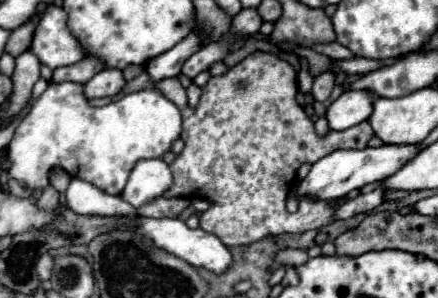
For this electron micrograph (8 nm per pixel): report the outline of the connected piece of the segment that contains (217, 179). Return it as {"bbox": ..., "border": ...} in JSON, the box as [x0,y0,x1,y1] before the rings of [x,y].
{"bbox":[89,52,373,246],"border":[[[253,52],[225,76],[213,76],[201,88],[203,94],[197,108],[189,108],[187,94],[177,78],[153,82],[147,72],[127,81],[118,95],[89,102],[100,107],[145,88],[157,88],[169,98],[183,116],[181,138],[185,148],[177,154],[173,164],[169,164],[173,186],[165,192],[165,198],[207,198],[211,208],[199,216],[199,226],[205,232],[215,234],[225,246],[241,246],[263,240],[265,236],[317,230],[331,224],[335,220],[335,210],[339,208],[337,200],[327,200],[327,206],[323,208],[299,210],[295,214],[285,212],[285,198],[295,174],[301,164],[313,164],[333,150],[365,148],[373,136],[369,122],[351,126],[343,132],[329,130],[325,136],[319,136],[313,120],[295,100],[295,76],[293,66],[279,56]]]}

